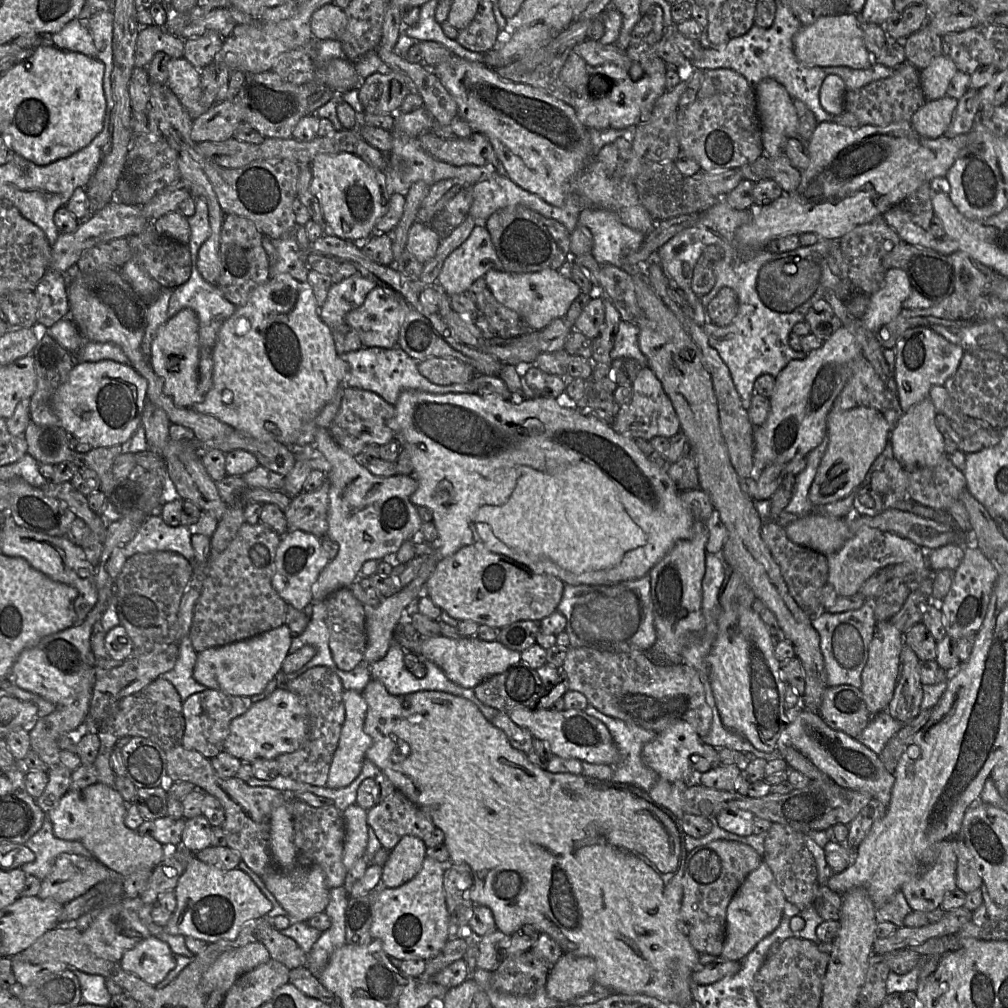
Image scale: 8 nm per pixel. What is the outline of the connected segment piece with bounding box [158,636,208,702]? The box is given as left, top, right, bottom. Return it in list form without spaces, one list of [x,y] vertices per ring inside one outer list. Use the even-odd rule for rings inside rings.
[[[186,636],[178,643],[179,656],[172,670],[161,674],[158,678],[169,681],[177,690],[182,702],[195,693],[208,688],[198,683],[193,677],[193,670],[197,659],[197,652],[193,648],[190,636]]]

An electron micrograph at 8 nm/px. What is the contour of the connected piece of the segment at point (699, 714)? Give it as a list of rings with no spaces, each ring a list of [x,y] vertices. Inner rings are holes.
[[[569,647],[560,669],[568,679],[568,690],[582,693],[599,712],[633,723],[659,734],[679,721],[689,723],[705,737],[713,711],[705,697],[699,673],[684,663],[657,664],[646,652],[610,653]]]

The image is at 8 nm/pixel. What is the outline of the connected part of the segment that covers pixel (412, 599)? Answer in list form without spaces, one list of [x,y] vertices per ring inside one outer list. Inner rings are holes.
[[[417,576],[408,586],[400,590],[397,594],[382,599],[377,607],[364,606],[367,643],[363,662],[366,664],[373,664],[385,657],[392,643],[392,638],[396,633],[396,626],[404,614],[404,610],[406,610],[411,604],[417,604],[417,600],[422,593],[421,584],[418,582]]]

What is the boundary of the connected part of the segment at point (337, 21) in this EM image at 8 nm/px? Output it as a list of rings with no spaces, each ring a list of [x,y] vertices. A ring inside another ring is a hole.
[[[334,3],[320,7],[311,18],[311,31],[316,40],[340,40],[347,26],[344,10]]]

